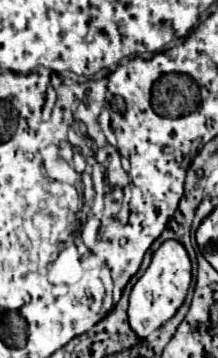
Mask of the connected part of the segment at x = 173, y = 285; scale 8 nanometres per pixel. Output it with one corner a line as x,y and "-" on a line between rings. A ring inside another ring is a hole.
166,240
154,254
152,262
146,272
138,278
130,292
130,306
128,306
128,320
132,330
140,338
148,338
156,332
164,322
168,322
176,310
186,300
188,288
192,282
192,262
186,248
178,240

